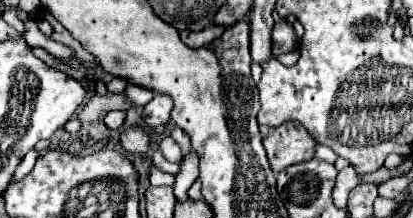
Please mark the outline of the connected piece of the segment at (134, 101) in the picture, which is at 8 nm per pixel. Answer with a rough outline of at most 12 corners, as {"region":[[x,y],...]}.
{"region":[[128,84],[124,98],[132,106],[146,106],[154,92]]}

